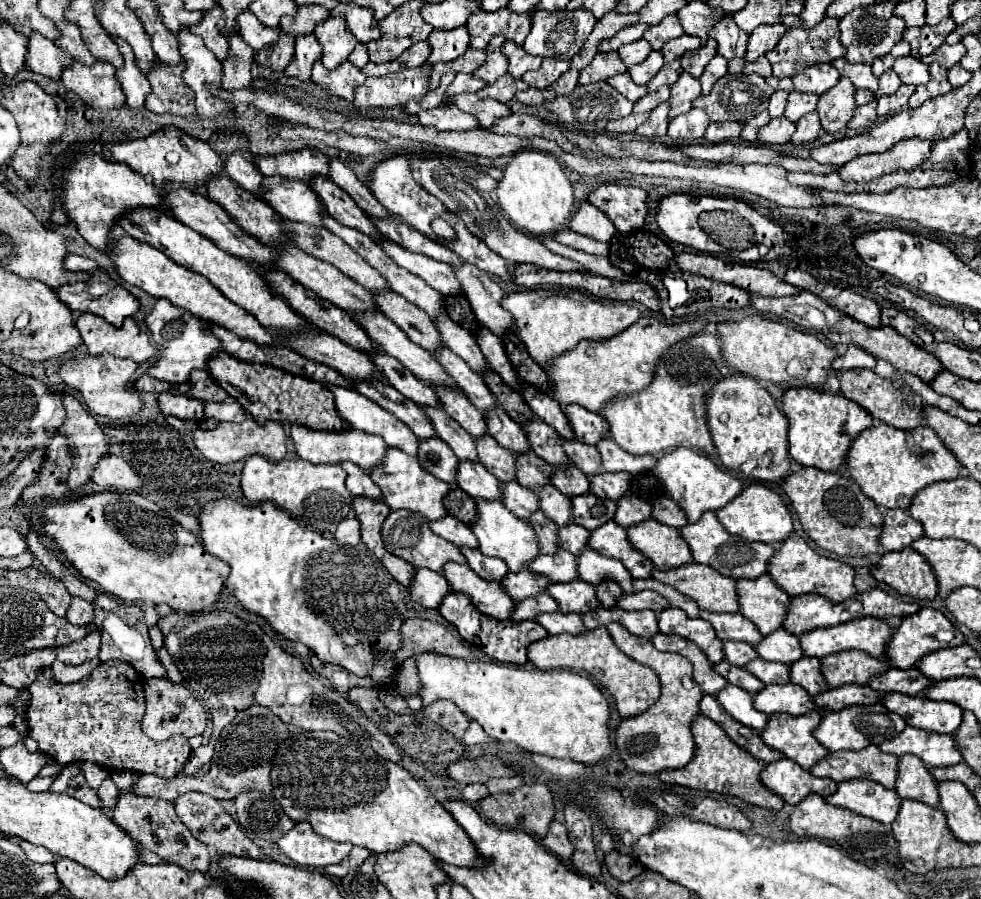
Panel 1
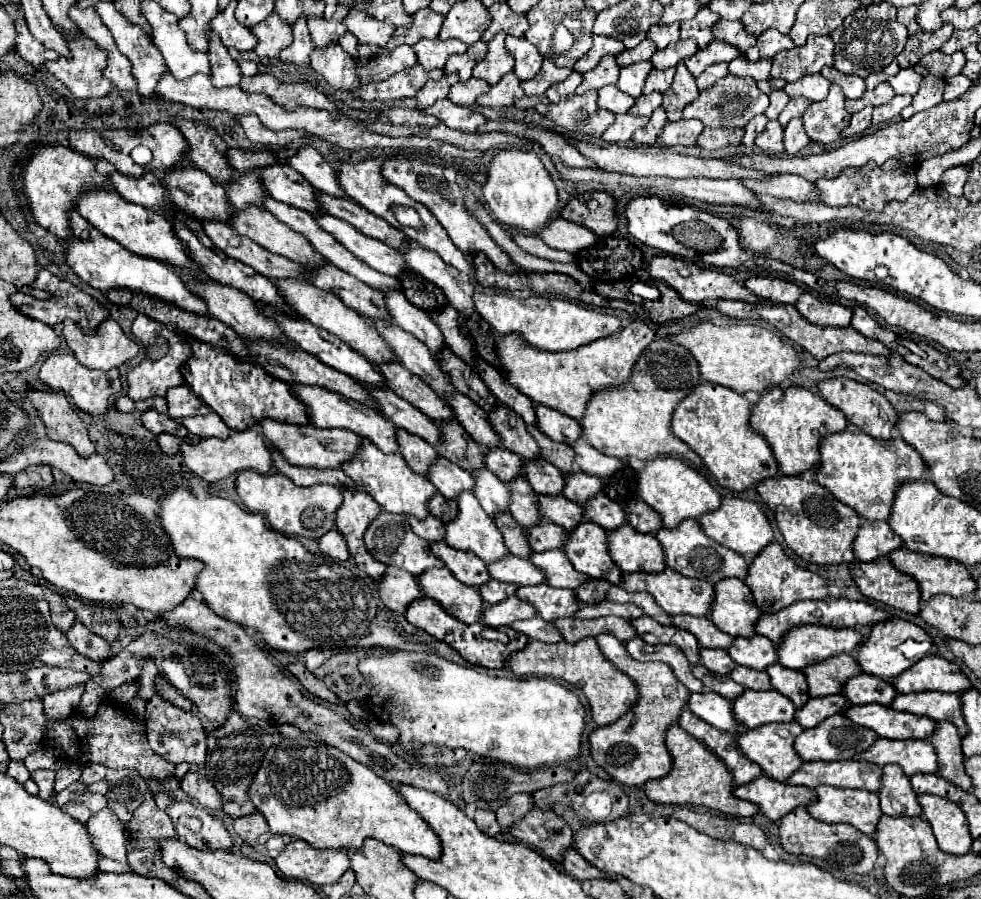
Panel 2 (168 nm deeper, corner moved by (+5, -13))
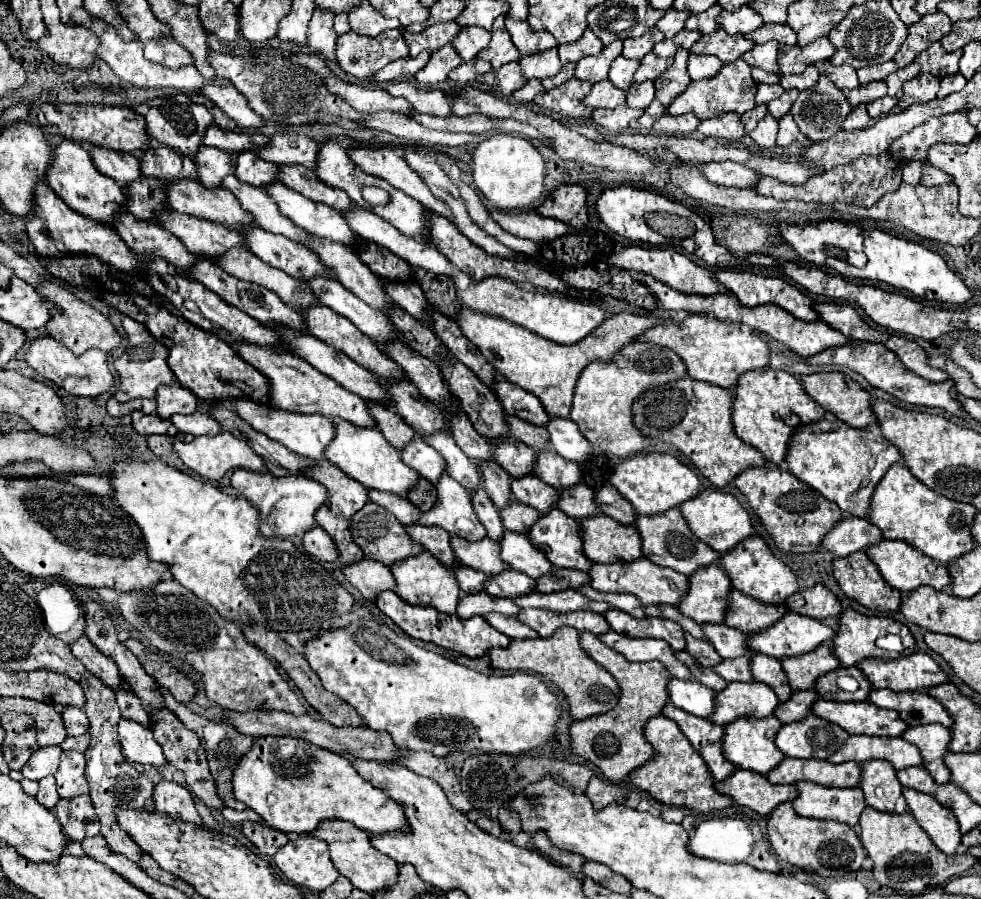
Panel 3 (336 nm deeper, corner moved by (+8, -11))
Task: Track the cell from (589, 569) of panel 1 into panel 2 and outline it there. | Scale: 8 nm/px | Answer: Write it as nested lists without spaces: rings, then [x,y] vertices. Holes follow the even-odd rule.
[[[563,550],[533,552],[531,562],[547,574],[547,584],[555,588],[575,590],[579,588],[579,584],[591,580],[589,576],[583,576],[581,572],[575,572],[575,568],[571,568],[571,562],[567,560]]]

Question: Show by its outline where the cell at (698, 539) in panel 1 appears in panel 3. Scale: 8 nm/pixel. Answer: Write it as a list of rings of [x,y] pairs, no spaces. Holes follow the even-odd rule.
[[[678,508],[666,510],[660,516],[638,516],[634,522],[640,538],[642,538],[642,554],[644,558],[652,560],[658,566],[666,566],[672,568],[684,576],[696,572],[702,566],[708,566],[712,562],[718,562],[720,554],[714,552],[710,546],[704,546],[704,542],[700,542],[690,528],[686,526],[684,516],[680,514]]]

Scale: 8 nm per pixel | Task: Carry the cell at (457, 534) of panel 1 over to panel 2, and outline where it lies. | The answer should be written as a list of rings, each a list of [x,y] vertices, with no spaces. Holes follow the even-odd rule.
[[[407,516],[407,520],[409,520],[409,524],[411,524],[411,530],[413,530],[419,538],[423,538],[423,540],[427,540],[427,542],[443,542],[445,526],[443,526],[443,522],[441,522],[439,518],[427,516],[425,520],[417,520],[417,518],[413,518],[413,516]]]

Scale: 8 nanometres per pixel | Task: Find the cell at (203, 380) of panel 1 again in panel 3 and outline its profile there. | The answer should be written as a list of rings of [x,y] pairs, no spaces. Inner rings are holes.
[[[178,382],[160,386],[156,390],[156,402],[158,402],[158,416],[170,418],[172,414],[194,414],[198,398]]]

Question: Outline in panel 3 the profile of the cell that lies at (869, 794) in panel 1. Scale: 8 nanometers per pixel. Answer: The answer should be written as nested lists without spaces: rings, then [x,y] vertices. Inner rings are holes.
[[[796,782],[798,798],[792,802],[798,816],[838,820],[856,826],[862,810],[866,808],[864,794],[858,786],[832,788],[812,782]]]

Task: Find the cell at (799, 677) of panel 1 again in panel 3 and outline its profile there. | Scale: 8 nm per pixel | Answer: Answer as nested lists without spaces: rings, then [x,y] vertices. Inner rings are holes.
[[[754,654],[750,658],[750,670],[752,670],[752,678],[756,682],[764,682],[766,686],[772,686],[772,690],[780,698],[780,702],[788,700],[792,690],[788,686],[786,674],[776,658],[764,656],[764,654]]]

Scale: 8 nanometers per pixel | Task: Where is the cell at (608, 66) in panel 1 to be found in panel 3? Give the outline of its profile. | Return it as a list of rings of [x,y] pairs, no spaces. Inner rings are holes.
[[[612,42],[610,46],[604,46],[600,54],[582,58],[582,60],[576,64],[574,76],[576,76],[576,78],[582,78],[582,80],[590,80],[590,82],[600,82],[600,80],[608,78],[610,64],[612,64],[612,60],[614,60],[616,56],[620,56],[620,54],[622,54],[622,42]]]

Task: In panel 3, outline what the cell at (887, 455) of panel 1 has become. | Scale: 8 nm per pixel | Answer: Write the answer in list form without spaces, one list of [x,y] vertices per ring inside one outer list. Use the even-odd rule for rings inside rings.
[[[816,420],[798,426],[788,442],[786,464],[788,470],[804,484],[818,490],[824,498],[840,506],[842,512],[852,516],[868,516],[872,490],[886,474],[888,466],[902,456],[878,430],[852,428],[840,420]]]

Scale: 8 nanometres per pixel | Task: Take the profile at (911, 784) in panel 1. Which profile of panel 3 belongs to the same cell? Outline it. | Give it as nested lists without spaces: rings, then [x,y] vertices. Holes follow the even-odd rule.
[[[886,760],[862,762],[860,788],[864,792],[866,804],[880,812],[902,814],[908,810],[902,796],[902,786],[896,778],[896,770]]]

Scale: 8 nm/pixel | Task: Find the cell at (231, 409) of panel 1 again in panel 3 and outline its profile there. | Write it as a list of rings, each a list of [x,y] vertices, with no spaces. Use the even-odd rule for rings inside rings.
[[[196,410],[194,414],[176,414],[170,418],[172,424],[180,430],[180,432],[188,432],[192,436],[216,436],[220,434],[220,426],[214,422],[214,418],[210,414],[202,410]]]

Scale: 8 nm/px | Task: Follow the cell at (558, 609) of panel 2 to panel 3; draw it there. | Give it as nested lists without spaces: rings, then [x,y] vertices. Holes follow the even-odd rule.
[[[508,568],[508,570],[502,570],[500,574],[490,576],[490,580],[484,582],[484,590],[488,590],[488,594],[492,594],[492,596],[516,598],[516,596],[532,592],[534,580],[528,578],[526,574],[520,574],[512,568]]]

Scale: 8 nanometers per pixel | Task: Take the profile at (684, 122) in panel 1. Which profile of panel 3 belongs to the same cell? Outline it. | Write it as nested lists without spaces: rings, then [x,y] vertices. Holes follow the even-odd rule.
[[[664,114],[654,122],[654,132],[658,134],[694,134],[698,128],[700,120],[694,114],[684,114],[684,116],[672,116]]]

